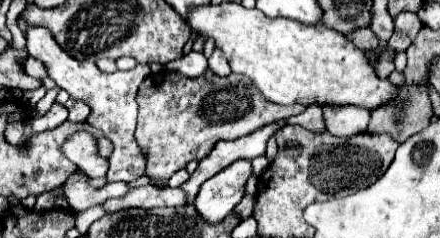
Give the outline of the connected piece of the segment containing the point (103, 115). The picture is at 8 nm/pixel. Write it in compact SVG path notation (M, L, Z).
M29 26L25 30L25 38L27 38L27 52L29 56L41 60L47 68L47 76L51 80L55 80L55 84L63 90L67 90L71 94L71 98L75 100L83 100L89 108L91 114L87 118L87 122L101 130L105 138L111 140L113 144L113 154L107 158L109 160L109 172L107 172L107 182L115 182L115 180L123 180L123 182L133 182L137 178L143 176L145 172L145 158L141 148L137 146L133 132L135 132L135 124L137 124L137 102L135 102L135 94L139 84L151 74L151 68L147 64L139 64L133 70L127 72L113 72L113 74L103 74L99 72L99 68L93 62L79 62L75 58L71 58L53 38L53 34L43 28L43 26Z

